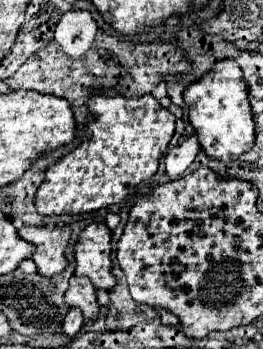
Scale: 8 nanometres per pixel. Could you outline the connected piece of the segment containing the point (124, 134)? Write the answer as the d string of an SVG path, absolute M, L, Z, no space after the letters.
M96 94L90 98L90 114L85 124L84 140L70 154L60 158L46 170L46 178L36 190L38 214L84 214L122 202L132 188L156 174L160 158L164 156L174 134L174 114L158 104L150 94L142 98L126 98L122 94Z

